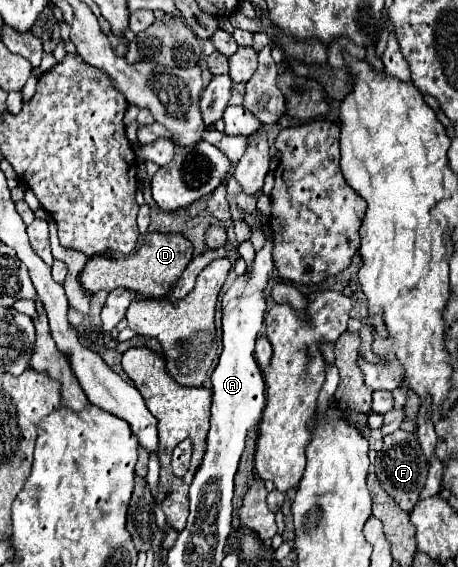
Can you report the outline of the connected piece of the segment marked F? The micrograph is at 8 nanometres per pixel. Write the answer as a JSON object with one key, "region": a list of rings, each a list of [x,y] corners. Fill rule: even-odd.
{"region":[[[396,430],[384,436],[384,446],[376,458],[376,474],[384,490],[398,502],[398,506],[406,512],[412,512],[414,504],[418,502],[418,494],[424,488],[426,474],[428,474],[428,462],[420,450],[416,436],[404,430]]]}

